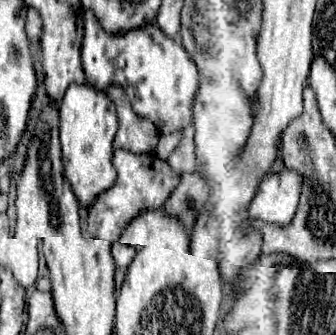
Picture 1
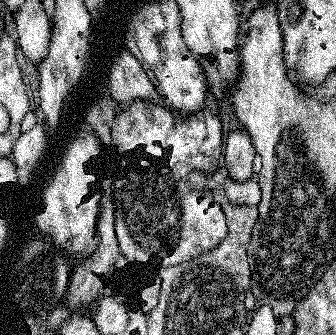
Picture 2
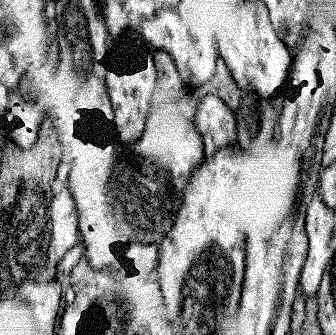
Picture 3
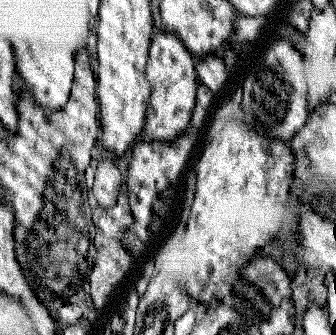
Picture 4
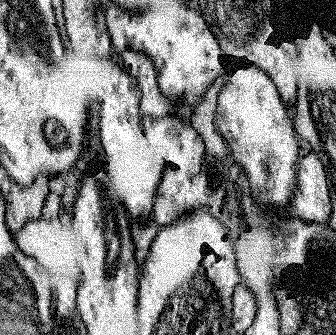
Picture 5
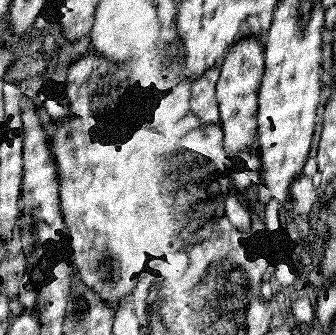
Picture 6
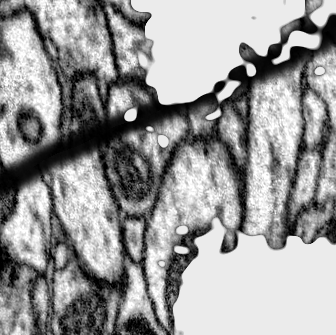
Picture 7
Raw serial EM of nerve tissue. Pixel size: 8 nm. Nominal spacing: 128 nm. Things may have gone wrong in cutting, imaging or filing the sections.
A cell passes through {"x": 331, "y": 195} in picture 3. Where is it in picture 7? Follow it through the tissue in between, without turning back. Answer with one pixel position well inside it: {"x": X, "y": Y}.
{"x": 309, "y": 169}

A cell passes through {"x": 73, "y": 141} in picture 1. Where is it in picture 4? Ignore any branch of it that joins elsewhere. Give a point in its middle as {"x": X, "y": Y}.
{"x": 171, "y": 72}

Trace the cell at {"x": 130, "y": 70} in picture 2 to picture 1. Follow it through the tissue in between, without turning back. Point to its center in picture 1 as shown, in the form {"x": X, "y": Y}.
{"x": 136, "y": 134}

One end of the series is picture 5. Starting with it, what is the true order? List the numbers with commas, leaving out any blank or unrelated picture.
5, 1, 7, 3, 6, 4, 2

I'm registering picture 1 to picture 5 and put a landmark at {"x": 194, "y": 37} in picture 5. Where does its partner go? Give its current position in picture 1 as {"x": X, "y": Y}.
{"x": 174, "y": 72}

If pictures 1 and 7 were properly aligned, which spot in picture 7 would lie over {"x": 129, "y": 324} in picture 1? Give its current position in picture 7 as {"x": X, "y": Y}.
{"x": 148, "y": 283}

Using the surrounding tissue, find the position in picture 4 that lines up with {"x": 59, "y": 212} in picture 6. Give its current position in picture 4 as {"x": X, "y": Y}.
{"x": 263, "y": 243}

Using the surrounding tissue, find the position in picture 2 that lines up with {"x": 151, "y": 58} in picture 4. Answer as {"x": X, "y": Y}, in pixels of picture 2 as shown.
{"x": 179, "y": 31}

